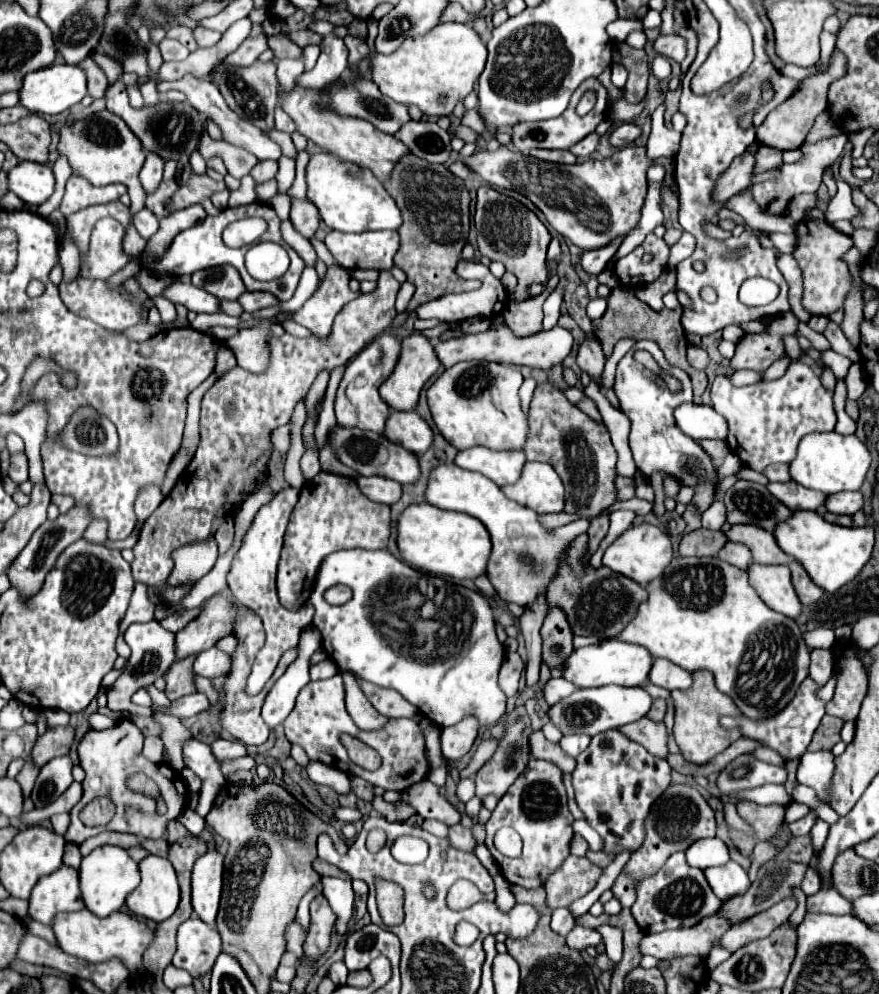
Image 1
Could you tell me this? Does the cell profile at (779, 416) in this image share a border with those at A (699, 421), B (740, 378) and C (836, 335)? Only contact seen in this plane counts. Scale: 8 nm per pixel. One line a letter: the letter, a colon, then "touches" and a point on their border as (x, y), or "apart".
A: touches (723, 417)
B: touches (740, 385)
C: apart

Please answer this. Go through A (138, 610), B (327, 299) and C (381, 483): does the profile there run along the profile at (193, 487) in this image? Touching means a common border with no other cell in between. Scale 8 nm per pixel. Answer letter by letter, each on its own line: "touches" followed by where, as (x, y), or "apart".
A: touches (142, 582)
B: touches (333, 320)
C: apart

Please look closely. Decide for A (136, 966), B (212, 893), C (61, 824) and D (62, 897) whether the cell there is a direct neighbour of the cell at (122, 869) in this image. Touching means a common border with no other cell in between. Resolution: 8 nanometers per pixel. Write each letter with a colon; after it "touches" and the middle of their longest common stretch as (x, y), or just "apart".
A: touches (100, 916)
B: apart
C: apart
D: touches (80, 889)

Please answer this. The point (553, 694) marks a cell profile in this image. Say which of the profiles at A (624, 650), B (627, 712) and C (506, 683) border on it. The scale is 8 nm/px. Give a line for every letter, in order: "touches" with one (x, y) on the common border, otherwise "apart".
A: touches (570, 682)
B: touches (564, 698)
C: apart

